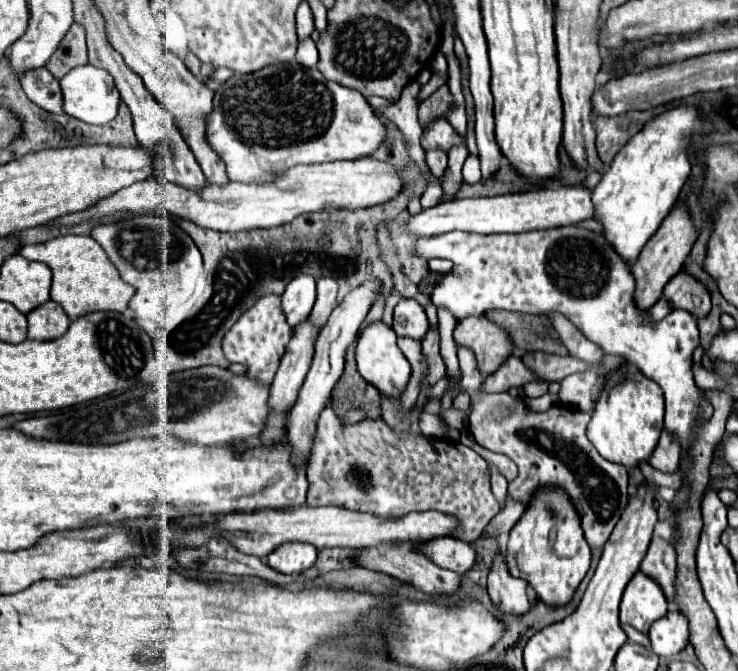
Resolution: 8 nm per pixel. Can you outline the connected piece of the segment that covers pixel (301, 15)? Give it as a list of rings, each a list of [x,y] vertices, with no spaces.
[[[302,1],[302,5],[296,11],[296,31],[298,38],[304,40],[310,37],[314,29],[314,17],[312,17],[310,5],[308,5],[308,1]]]

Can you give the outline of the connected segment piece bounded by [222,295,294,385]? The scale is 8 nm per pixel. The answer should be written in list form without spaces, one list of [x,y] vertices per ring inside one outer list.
[[[264,295],[226,333],[222,349],[224,349],[224,355],[230,363],[244,363],[248,367],[250,377],[254,377],[256,381],[262,381],[262,385],[270,385],[276,371],[278,371],[280,359],[284,355],[286,343],[290,341],[292,333],[294,333],[294,329],[286,323],[286,317],[280,307],[280,297]]]

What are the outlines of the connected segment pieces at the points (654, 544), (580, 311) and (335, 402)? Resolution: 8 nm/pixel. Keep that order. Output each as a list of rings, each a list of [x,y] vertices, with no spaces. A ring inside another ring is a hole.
[[[652,537],[650,541],[650,549],[646,553],[646,557],[642,559],[642,565],[640,569],[656,579],[660,583],[660,587],[664,589],[664,595],[668,599],[668,609],[670,611],[676,611],[676,603],[674,603],[674,569],[676,569],[676,553],[674,553],[674,547],[670,541],[662,539],[662,537]]]
[[[556,227],[548,231],[530,231],[526,235],[478,235],[478,233],[444,233],[442,237],[422,237],[416,243],[416,253],[424,259],[442,257],[452,261],[452,269],[442,273],[430,295],[434,305],[444,305],[460,321],[470,315],[480,315],[492,309],[516,311],[516,313],[562,313],[570,319],[590,341],[600,345],[604,353],[626,357],[648,379],[656,381],[664,391],[664,427],[680,439],[680,445],[688,449],[694,439],[694,425],[700,419],[708,419],[712,409],[702,397],[702,389],[692,381],[692,351],[698,347],[698,327],[694,315],[684,309],[674,309],[662,321],[650,321],[650,311],[640,311],[634,303],[634,277],[626,261],[612,255],[606,237],[582,227]]]
[[[356,345],[348,347],[344,373],[332,389],[332,395],[330,395],[332,409],[336,415],[342,417],[348,409],[360,407],[360,409],[366,409],[368,419],[380,419],[382,413],[380,413],[380,403],[378,403],[378,389],[374,389],[374,385],[370,385],[358,375],[354,347]]]

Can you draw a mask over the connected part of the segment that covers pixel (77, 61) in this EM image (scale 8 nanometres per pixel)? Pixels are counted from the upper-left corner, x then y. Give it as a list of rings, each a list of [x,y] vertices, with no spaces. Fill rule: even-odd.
[[[74,23],[70,27],[70,31],[66,33],[66,37],[62,39],[58,51],[46,63],[46,69],[56,79],[62,79],[70,69],[74,69],[78,65],[86,65],[86,63],[88,63],[88,57],[86,57],[86,31],[80,23]]]

